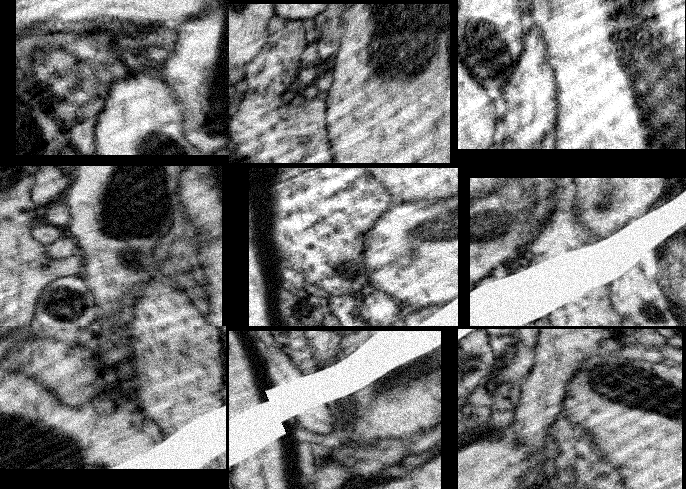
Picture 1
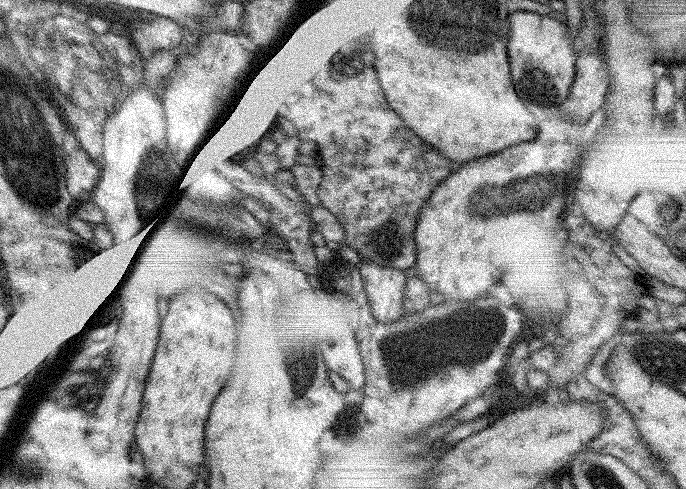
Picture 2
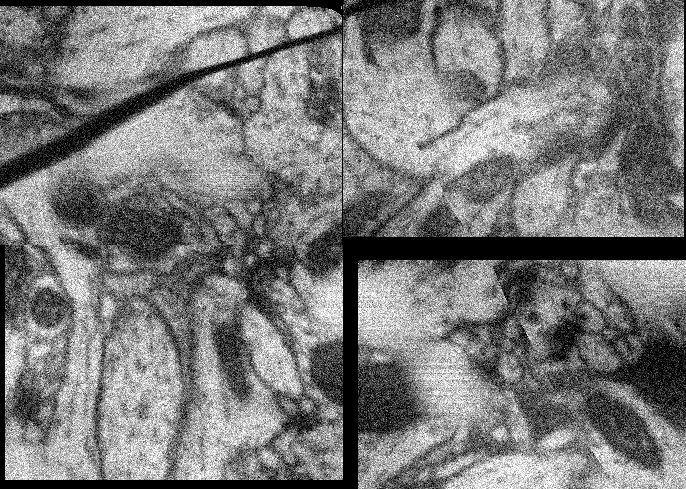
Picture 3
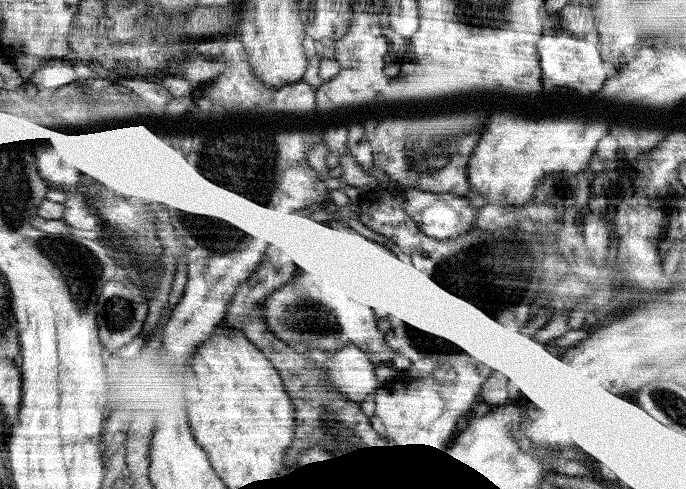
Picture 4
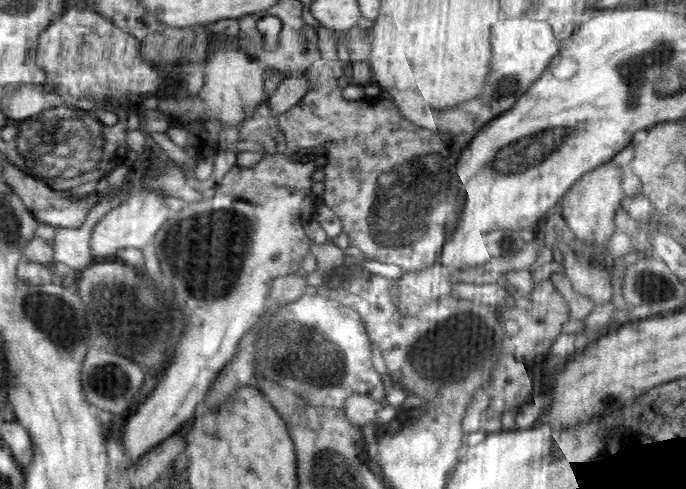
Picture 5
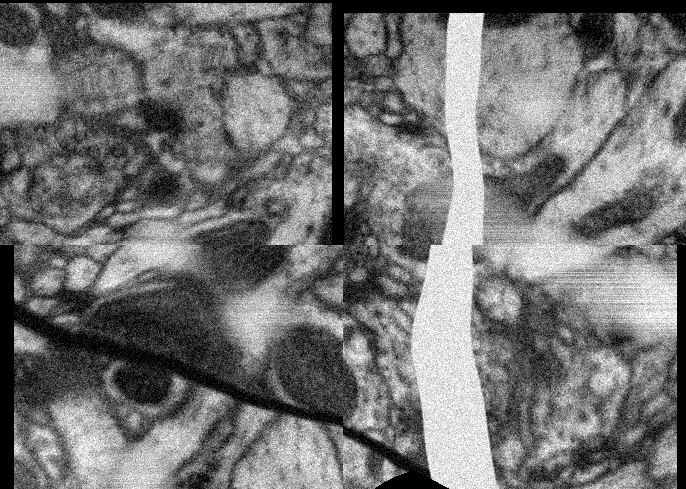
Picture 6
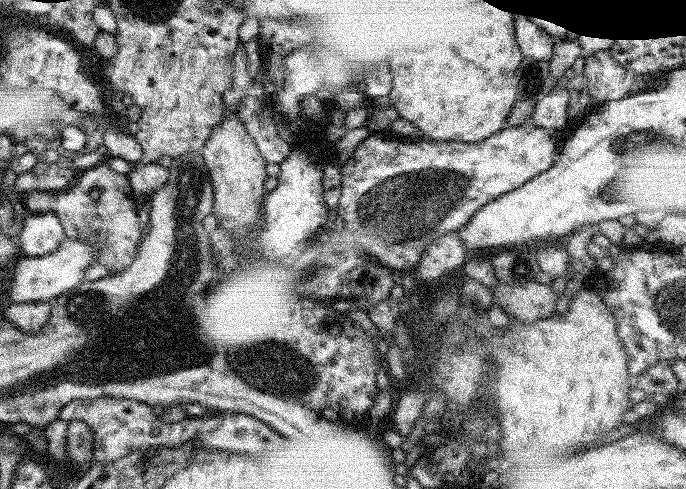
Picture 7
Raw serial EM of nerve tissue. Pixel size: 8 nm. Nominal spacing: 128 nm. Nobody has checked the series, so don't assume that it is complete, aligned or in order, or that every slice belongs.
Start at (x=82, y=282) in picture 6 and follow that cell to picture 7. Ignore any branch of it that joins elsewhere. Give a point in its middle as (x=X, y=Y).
(x=39, y=235)

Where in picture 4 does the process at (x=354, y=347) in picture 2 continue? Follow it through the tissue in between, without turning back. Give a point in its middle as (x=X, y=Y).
(x=311, y=311)

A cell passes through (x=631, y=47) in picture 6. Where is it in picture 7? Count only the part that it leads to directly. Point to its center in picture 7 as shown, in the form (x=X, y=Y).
(x=551, y=113)

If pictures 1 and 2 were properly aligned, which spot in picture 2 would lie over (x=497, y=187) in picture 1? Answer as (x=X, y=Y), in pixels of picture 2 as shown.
(x=517, y=159)

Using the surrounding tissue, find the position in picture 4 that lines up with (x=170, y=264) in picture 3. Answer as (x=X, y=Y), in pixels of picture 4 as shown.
(x=243, y=251)

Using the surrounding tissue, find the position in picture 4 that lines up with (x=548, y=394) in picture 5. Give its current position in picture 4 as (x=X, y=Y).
(x=589, y=357)

